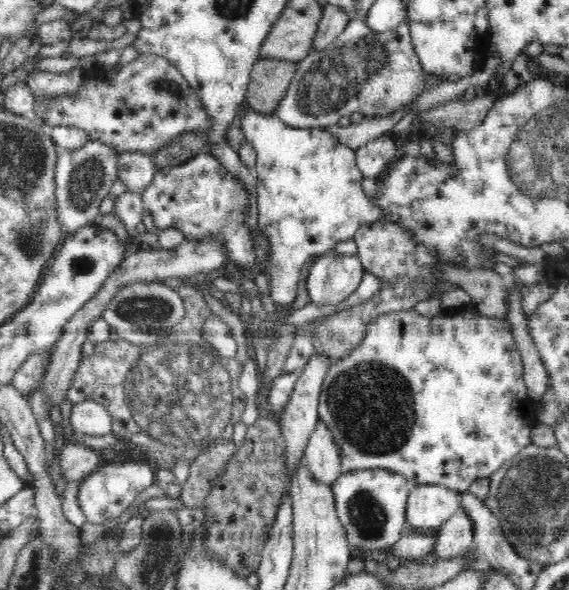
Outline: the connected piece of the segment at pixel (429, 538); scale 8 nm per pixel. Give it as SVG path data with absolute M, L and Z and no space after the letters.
M407 529L397 544L389 548L390 553L399 559L418 561L432 552L436 539L437 533Z

